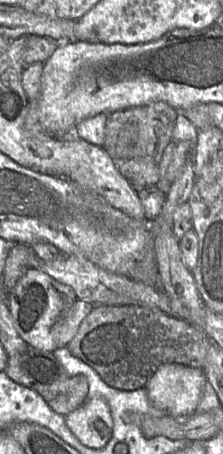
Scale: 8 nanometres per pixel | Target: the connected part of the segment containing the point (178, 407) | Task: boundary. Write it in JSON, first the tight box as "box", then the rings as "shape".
{"box":[144,363,206,417],"shape":[[[168,363],[161,365],[144,387],[153,406],[178,417],[195,413],[206,383],[202,369]]]}

